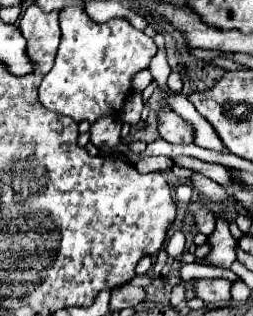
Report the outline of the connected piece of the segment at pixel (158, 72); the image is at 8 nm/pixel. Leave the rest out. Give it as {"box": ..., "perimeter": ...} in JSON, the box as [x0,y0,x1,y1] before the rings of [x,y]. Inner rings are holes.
{"box":[149,47,172,94],"perimeter":[[[159,47],[159,51],[157,51],[157,55],[151,59],[149,71],[155,81],[157,81],[158,85],[162,89],[167,90],[167,94],[172,94],[172,92],[167,87],[167,78],[171,73],[171,68],[166,62],[166,58],[161,54],[158,56],[158,53],[165,53],[163,51],[163,47]]]}

